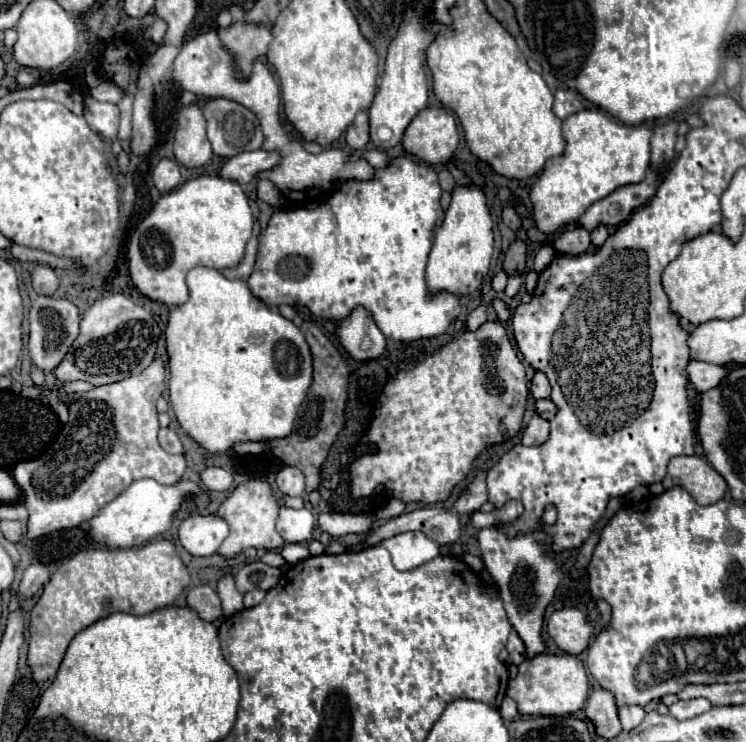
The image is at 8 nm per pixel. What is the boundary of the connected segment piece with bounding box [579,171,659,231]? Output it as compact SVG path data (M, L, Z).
M647 173L647 177L637 185L625 185L615 189L615 193L587 207L583 217L579 217L579 227L593 231L597 225L621 225L635 209L645 205L657 191L657 175Z

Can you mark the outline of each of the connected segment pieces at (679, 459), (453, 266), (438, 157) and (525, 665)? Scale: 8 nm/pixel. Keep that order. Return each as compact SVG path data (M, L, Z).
M676 456L669 461L665 483L679 485L691 493L699 505L711 505L723 499L725 479L709 465L704 456Z
M457 185L453 189L453 199L445 211L443 225L437 229L433 249L427 263L427 287L429 291L451 291L457 295L469 295L481 287L485 275L489 273L493 257L493 219L487 207L487 197L479 185Z
M425 107L409 123L403 135L403 147L417 159L437 165L453 157L459 143L455 117L443 107Z
M537 655L535 659L523 661L519 673L509 681L509 697L515 699L521 715L549 715L561 717L579 711L589 697L589 681L583 663L575 655Z

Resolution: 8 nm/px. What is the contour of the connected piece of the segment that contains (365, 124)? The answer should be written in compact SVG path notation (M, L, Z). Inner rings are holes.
M365 111L357 113L355 121L345 133L345 139L353 151L363 151L369 145L369 115Z

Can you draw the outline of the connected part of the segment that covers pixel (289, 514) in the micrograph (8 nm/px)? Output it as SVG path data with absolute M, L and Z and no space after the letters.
M279 507L279 517L275 523L277 533L287 543L303 543L311 539L315 525L315 517L309 509L291 509L291 507Z

